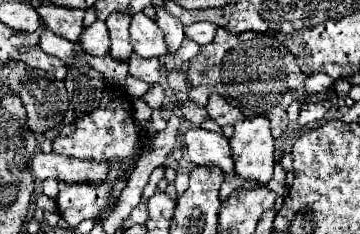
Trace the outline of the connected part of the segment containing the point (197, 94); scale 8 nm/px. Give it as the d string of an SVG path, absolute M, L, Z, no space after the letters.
M218 28L210 44L200 46L200 52L188 62L186 70L186 82L190 84L190 102L206 106L210 94L220 94L246 118L266 116L270 120L274 138L282 136L288 128L286 108L292 102L302 102L310 96L304 88L306 78L308 76L302 74L294 56L290 56L282 42L258 32L232 34L224 28Z

